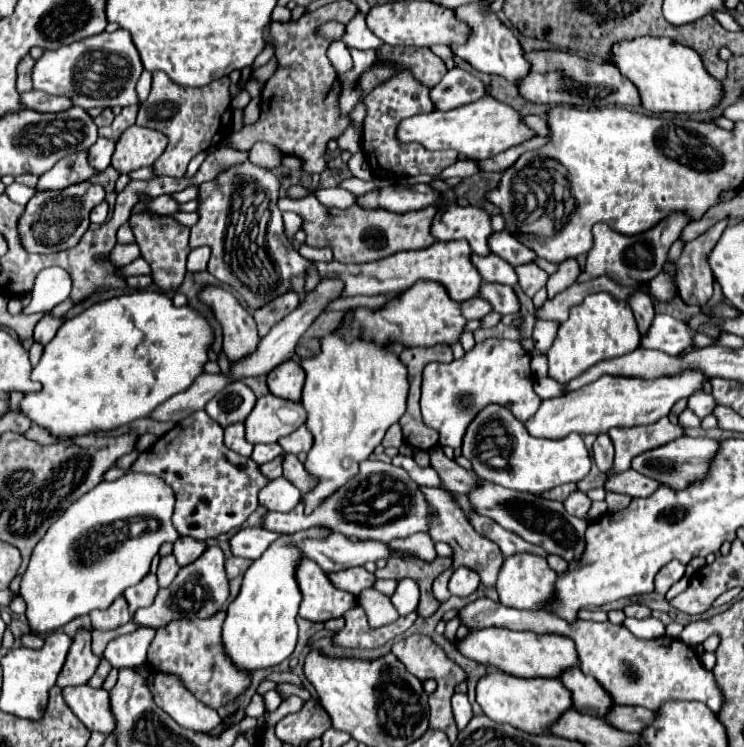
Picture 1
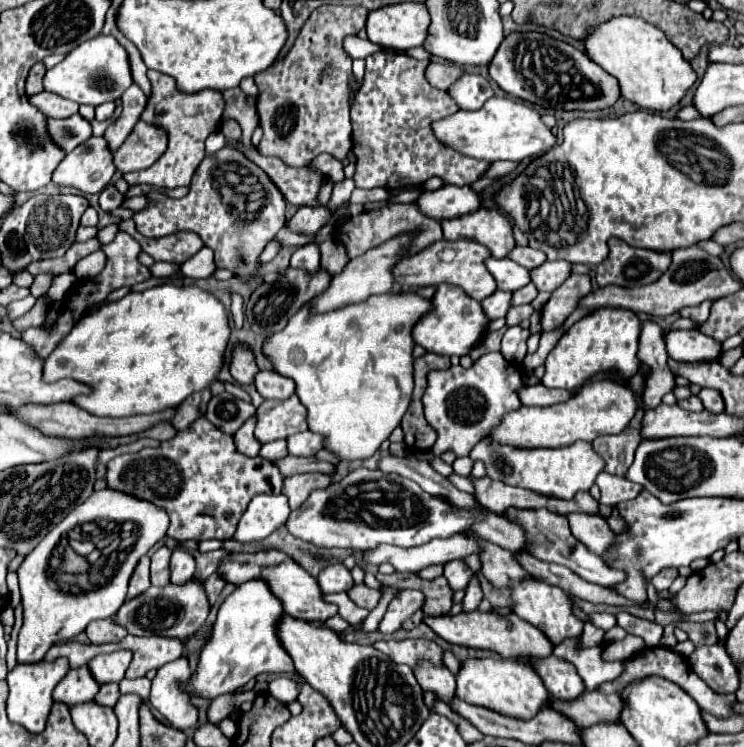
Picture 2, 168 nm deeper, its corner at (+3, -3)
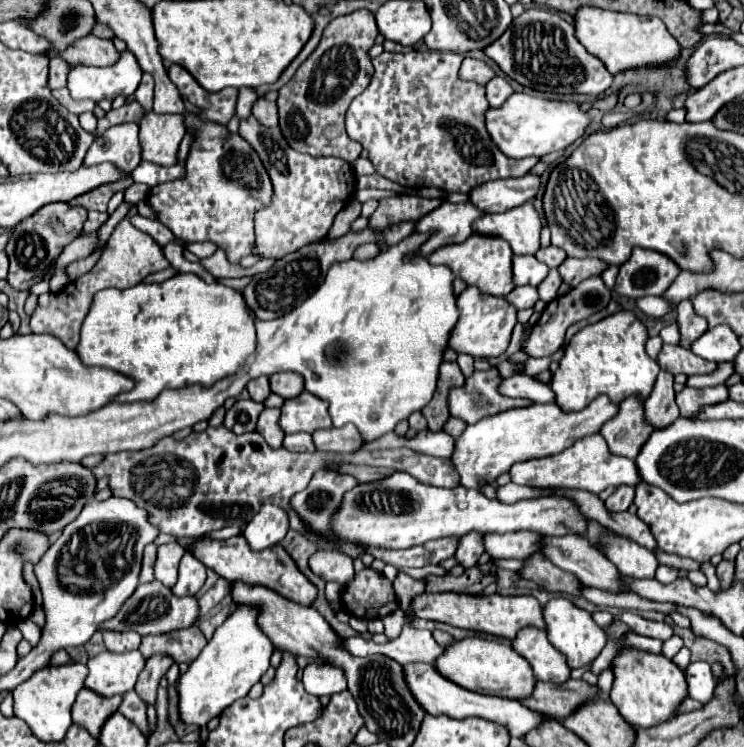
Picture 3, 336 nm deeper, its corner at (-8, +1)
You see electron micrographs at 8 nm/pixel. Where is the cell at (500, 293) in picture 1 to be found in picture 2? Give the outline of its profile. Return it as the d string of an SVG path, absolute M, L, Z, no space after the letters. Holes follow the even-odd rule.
M528 284L528 286L520 288L520 290L514 290L514 292L512 292L512 306L530 304L530 302L534 300L534 296L536 296L536 294L538 294L538 292L536 292L536 288L534 288L532 284Z

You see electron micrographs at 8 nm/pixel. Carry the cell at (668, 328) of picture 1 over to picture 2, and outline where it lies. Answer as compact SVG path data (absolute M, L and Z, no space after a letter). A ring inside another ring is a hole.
M670 330L664 336L668 356L678 362L712 360L722 350L714 338L708 338L700 330Z

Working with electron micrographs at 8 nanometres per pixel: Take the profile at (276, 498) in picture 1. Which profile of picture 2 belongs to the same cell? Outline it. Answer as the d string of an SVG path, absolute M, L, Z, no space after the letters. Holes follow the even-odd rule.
M258 494L250 500L248 510L242 514L234 538L240 542L262 540L282 526L288 514L290 506L284 494Z

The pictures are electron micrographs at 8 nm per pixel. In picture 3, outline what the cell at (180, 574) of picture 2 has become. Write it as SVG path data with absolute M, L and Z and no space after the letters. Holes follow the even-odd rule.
M185 554L179 566L179 580L177 584L171 588L171 592L175 596L195 596L207 578L207 568L205 564L201 564L193 554Z

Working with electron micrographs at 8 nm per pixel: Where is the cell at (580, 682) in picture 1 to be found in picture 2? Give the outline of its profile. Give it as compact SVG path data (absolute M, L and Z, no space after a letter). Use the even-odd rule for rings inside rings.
M548 656L548 658L536 660L534 670L540 674L546 690L562 702L576 700L588 692L582 678L576 672L576 668L566 660Z

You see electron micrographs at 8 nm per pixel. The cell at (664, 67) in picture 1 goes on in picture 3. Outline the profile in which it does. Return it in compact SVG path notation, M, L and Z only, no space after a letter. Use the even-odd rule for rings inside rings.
M581 6L573 14L573 26L575 26L575 38L589 50L589 54L597 56L611 74L637 66L665 64L679 56L677 40L659 18Z

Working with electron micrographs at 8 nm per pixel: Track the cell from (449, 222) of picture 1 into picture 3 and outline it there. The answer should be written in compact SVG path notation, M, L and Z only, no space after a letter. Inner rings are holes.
M531 202L503 214L483 214L475 222L475 232L499 236L511 244L513 254L535 254L543 222Z

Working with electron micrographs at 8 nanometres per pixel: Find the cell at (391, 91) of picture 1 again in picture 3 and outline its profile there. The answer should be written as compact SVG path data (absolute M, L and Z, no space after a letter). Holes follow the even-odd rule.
M413 50L407 54L383 52L373 58L373 78L363 94L359 94L347 110L347 134L357 140L367 152L377 170L377 174L409 188L441 188L445 192L469 194L475 186L481 186L499 178L525 176L539 158L507 158L485 128L485 112L489 102L485 98L485 88L477 82L461 80L459 66L463 62L459 52L435 52L435 50Z

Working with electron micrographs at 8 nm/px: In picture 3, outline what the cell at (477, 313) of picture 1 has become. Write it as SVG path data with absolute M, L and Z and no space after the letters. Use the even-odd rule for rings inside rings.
M515 286L511 290L511 294L505 296L517 310L523 310L523 308L533 308L535 302L539 300L539 294L537 294L537 288L535 286Z

